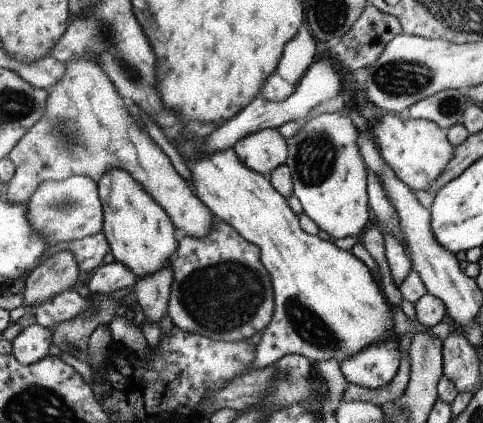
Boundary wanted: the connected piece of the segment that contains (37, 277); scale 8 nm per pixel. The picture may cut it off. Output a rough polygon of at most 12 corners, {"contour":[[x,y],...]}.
{"contour":[[57,251],[25,278],[23,306],[73,287],[77,261]]}

